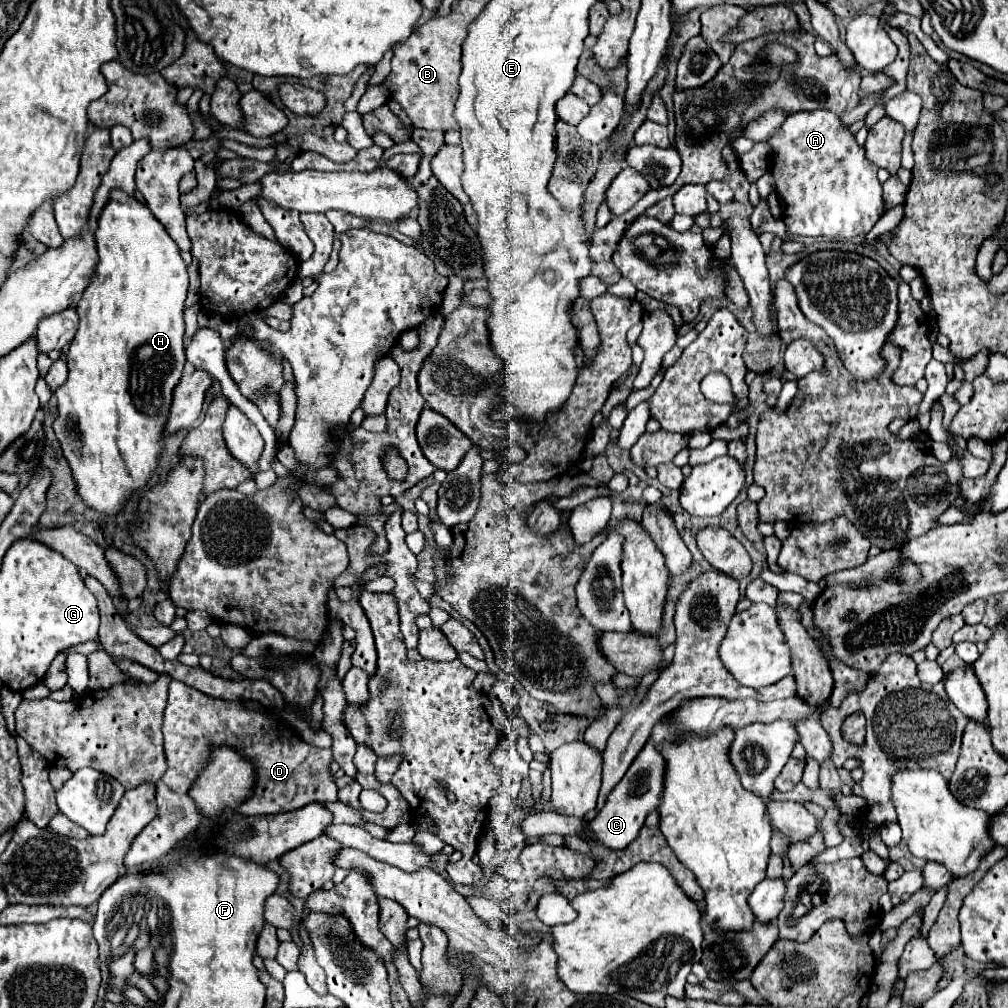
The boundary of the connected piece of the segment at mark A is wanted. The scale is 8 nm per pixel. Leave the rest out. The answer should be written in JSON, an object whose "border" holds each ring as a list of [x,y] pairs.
{"border":[[[829,111],[791,113],[777,135],[769,139],[773,149],[775,187],[785,199],[787,233],[803,237],[855,239],[867,235],[883,215],[877,165],[865,157],[851,131],[841,131],[837,115]]]}

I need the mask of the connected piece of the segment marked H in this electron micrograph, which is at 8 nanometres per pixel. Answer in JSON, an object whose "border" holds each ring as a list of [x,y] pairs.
{"border":[[[111,191],[109,203],[103,207],[101,217],[97,221],[97,229],[95,229],[95,247],[97,247],[97,255],[99,255],[99,263],[95,267],[95,273],[89,281],[89,285],[85,287],[79,303],[77,303],[77,315],[79,315],[79,329],[75,339],[71,341],[69,353],[67,353],[67,365],[69,365],[69,379],[63,387],[59,387],[55,391],[57,395],[57,403],[59,403],[59,415],[53,423],[53,429],[57,433],[57,439],[63,447],[63,453],[73,469],[75,475],[75,483],[77,483],[77,493],[81,495],[83,503],[93,507],[99,513],[105,515],[115,515],[121,511],[121,507],[127,503],[131,491],[135,487],[143,487],[147,483],[147,479],[151,477],[151,473],[155,471],[157,465],[157,455],[163,449],[163,425],[169,417],[169,407],[171,407],[171,393],[173,387],[179,383],[181,379],[181,371],[185,365],[185,349],[183,349],[183,333],[185,333],[185,323],[183,323],[183,303],[187,297],[187,285],[189,285],[189,277],[187,277],[187,265],[179,255],[179,247],[177,243],[169,237],[169,233],[165,231],[165,227],[155,219],[155,215],[149,211],[149,207],[141,201],[137,201],[133,195],[127,195],[125,191]]]}

